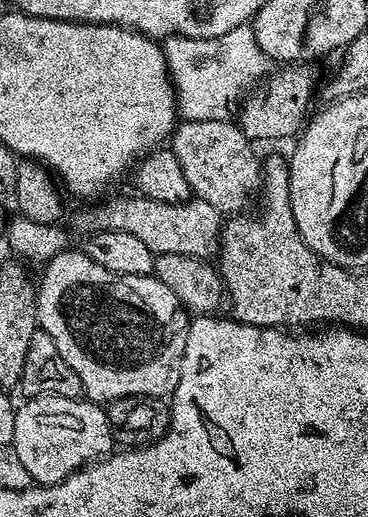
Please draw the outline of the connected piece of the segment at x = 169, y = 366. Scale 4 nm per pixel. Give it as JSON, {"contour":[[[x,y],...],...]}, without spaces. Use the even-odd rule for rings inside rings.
{"contour":[[[73,251],[55,254],[43,265],[45,273],[41,280],[39,276],[37,289],[37,322],[40,331],[51,334],[51,342],[55,342],[67,366],[79,374],[82,393],[92,403],[102,406],[128,396],[172,397],[175,386],[179,386],[190,313],[156,276],[113,273],[92,261],[83,251]]]}

